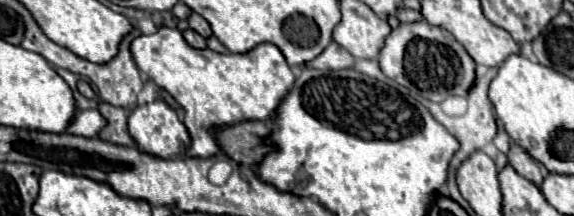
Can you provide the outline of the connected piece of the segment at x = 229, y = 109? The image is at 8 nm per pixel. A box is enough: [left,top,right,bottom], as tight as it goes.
[129,26,295,158]

